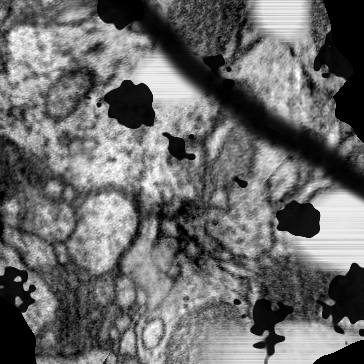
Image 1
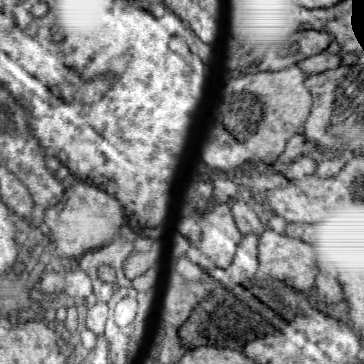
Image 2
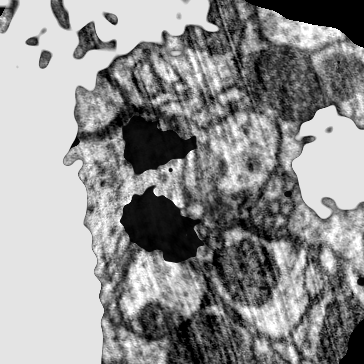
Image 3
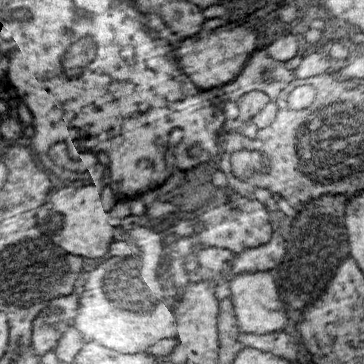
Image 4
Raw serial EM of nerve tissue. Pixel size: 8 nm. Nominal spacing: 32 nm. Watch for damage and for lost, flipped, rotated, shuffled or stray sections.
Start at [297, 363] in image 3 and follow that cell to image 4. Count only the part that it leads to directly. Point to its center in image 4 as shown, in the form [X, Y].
[69, 345]

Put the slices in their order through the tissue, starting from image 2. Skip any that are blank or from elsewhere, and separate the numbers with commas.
2, 4, 1, 3

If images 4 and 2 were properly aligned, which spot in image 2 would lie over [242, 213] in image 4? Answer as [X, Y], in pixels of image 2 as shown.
[202, 239]

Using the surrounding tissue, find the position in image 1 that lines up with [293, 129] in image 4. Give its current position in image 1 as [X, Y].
[180, 313]

